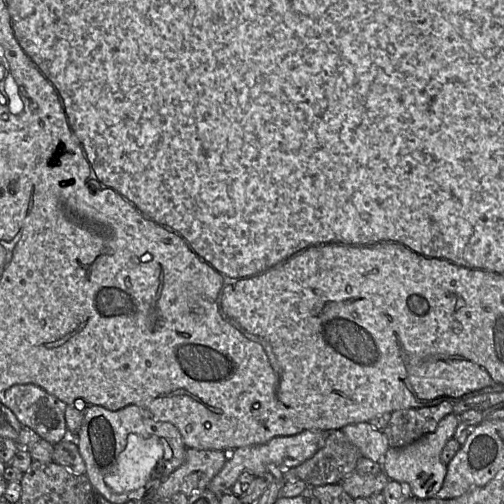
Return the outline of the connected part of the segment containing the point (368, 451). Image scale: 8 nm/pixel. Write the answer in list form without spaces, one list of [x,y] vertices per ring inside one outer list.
[[[368,422],[350,424],[342,431],[360,451],[363,457],[381,462],[390,448],[388,438],[383,431],[375,429]]]

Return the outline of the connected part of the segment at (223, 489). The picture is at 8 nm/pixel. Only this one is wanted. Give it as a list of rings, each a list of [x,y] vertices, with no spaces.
[[[305,430],[293,436],[275,437],[261,445],[246,446],[229,452],[228,459],[220,472],[210,481],[207,489],[217,496],[229,493],[233,484],[243,472],[252,473],[255,477],[268,471],[284,471],[296,467],[310,459],[323,445],[328,432]]]

